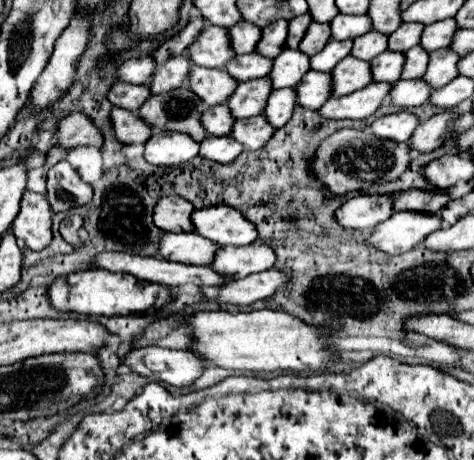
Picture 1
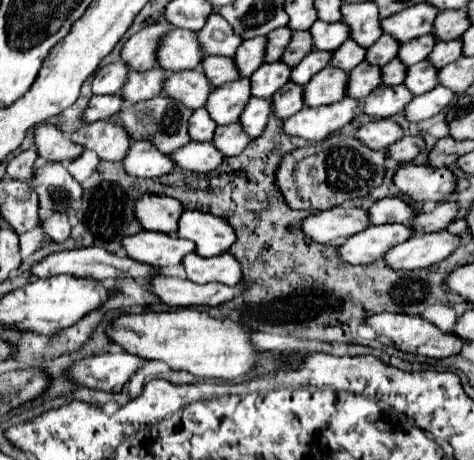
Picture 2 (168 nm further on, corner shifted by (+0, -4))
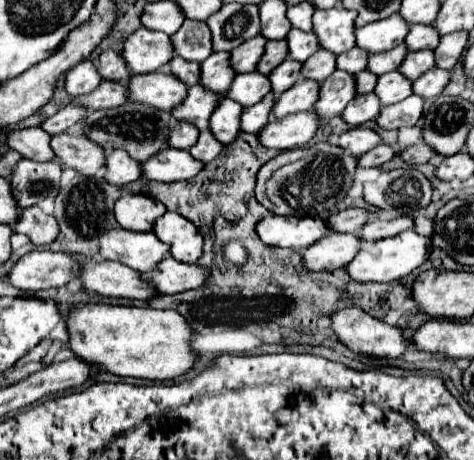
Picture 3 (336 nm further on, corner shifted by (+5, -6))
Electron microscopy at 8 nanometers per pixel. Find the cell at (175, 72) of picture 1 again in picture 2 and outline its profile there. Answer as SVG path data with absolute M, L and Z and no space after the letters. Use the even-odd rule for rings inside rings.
M156 66L148 72L130 72L120 96L126 102L140 102L140 100L150 100L152 96L160 94L160 88L166 80L166 70Z

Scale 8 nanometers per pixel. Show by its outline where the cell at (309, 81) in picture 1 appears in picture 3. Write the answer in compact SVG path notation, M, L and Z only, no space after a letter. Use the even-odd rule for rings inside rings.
M269 92L267 98L263 98L257 106L243 108L243 114L241 114L241 132L257 134L267 124L269 114L273 112L273 104L275 104L275 98Z

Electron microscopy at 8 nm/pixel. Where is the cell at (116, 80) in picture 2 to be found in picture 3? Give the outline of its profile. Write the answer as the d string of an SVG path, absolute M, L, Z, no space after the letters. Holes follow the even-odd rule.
M83 60L77 66L73 66L67 74L65 74L65 90L71 96L81 96L81 94L89 94L91 90L95 90L101 82L99 72L95 70L95 64L91 60Z

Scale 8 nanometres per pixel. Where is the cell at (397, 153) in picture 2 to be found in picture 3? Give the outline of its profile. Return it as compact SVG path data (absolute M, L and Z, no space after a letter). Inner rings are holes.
M379 144L379 146L375 146L373 150L369 150L367 154L363 154L359 158L359 166L361 168L379 168L385 162L389 162L393 156L395 156L395 150L391 146Z

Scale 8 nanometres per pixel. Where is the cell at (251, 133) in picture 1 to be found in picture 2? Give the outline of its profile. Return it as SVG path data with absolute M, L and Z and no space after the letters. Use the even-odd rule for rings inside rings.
M236 122L228 126L218 126L212 142L220 152L224 152L224 156L238 156L252 142L252 138L246 132L242 132L240 124Z

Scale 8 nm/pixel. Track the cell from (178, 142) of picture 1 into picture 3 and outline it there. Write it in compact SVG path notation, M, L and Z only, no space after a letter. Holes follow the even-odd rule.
M113 150L105 158L105 180L115 186L125 186L141 178L141 164L135 162L125 150Z

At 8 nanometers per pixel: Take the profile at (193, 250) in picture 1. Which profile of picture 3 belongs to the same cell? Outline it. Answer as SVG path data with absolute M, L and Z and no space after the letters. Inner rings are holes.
M113 228L99 238L99 254L105 260L117 260L133 270L153 270L169 252L165 242L159 242L153 232L131 232Z

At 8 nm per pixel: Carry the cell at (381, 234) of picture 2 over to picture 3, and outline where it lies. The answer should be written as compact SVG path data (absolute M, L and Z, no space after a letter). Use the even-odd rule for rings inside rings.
M327 234L327 238L319 238L313 246L299 252L303 268L311 272L319 270L335 270L345 268L345 264L355 258L357 250L363 246L363 242L355 234Z

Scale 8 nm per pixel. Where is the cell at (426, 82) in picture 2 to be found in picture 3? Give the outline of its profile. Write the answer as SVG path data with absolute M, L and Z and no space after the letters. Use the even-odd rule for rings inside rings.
M399 72L379 76L379 82L377 82L373 92L377 94L377 98L381 100L383 106L401 102L401 100L405 100L407 96L413 94L411 82L407 82L407 78L403 78L403 74L399 74Z

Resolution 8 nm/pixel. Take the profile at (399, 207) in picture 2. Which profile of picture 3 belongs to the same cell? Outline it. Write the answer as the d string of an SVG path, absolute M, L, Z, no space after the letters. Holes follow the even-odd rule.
M345 208L345 210L339 210L337 214L331 214L327 218L327 226L333 232L357 234L367 220L369 220L369 212L367 210L363 210L363 208Z

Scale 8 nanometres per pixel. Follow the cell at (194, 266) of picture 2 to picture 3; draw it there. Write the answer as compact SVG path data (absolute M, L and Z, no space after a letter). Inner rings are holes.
M171 256L163 258L163 262L155 266L155 270L143 274L143 278L147 278L147 282L151 282L155 290L159 290L159 294L177 294L191 288L199 288L203 286L207 276L209 272L201 266L183 264L173 260Z

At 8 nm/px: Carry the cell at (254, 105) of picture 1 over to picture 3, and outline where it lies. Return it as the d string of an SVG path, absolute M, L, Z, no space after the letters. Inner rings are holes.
M199 84L189 86L187 88L187 98L183 100L183 106L175 106L175 110L171 110L171 116L175 120L187 120L193 126L197 126L199 130L207 130L209 128L209 118L215 110L217 102L223 96L225 94L213 94Z

